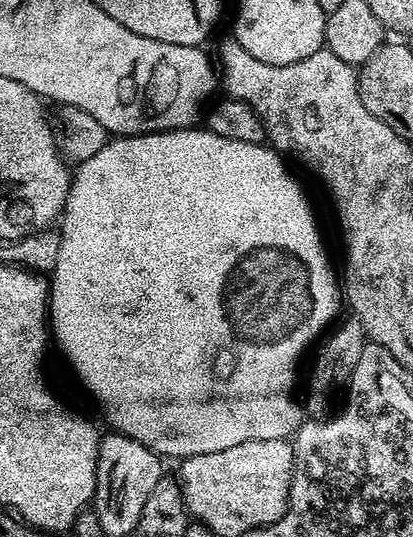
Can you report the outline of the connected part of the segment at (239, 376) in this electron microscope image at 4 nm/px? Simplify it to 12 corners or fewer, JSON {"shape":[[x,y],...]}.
{"shape":[[204,126],[75,169],[50,332],[161,458],[288,440],[342,308]]}

